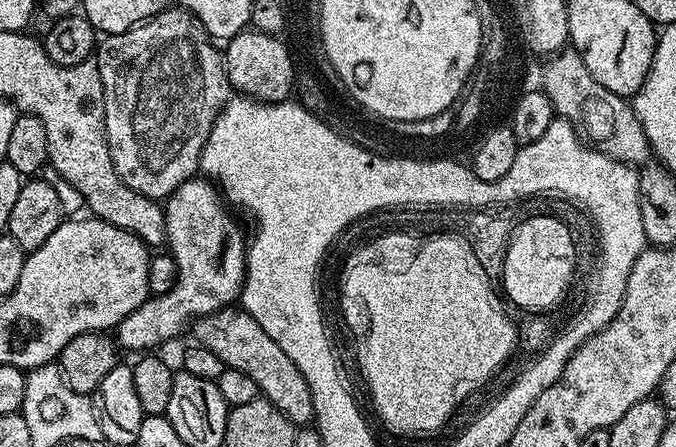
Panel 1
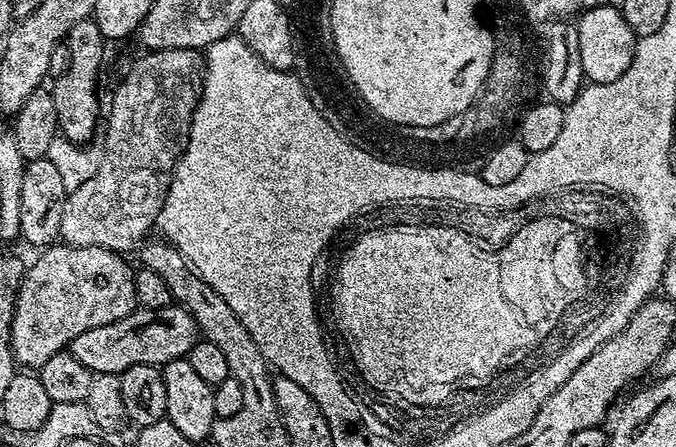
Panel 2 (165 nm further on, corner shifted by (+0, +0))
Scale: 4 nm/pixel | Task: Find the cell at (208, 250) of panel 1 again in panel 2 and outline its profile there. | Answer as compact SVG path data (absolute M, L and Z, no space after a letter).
M169 306L155 310L137 310L118 322L94 326L94 330L86 330L72 340L70 351L93 374L119 374L130 370L130 366L135 364L163 366L172 360L187 357L197 339L196 323L192 315L182 307Z

